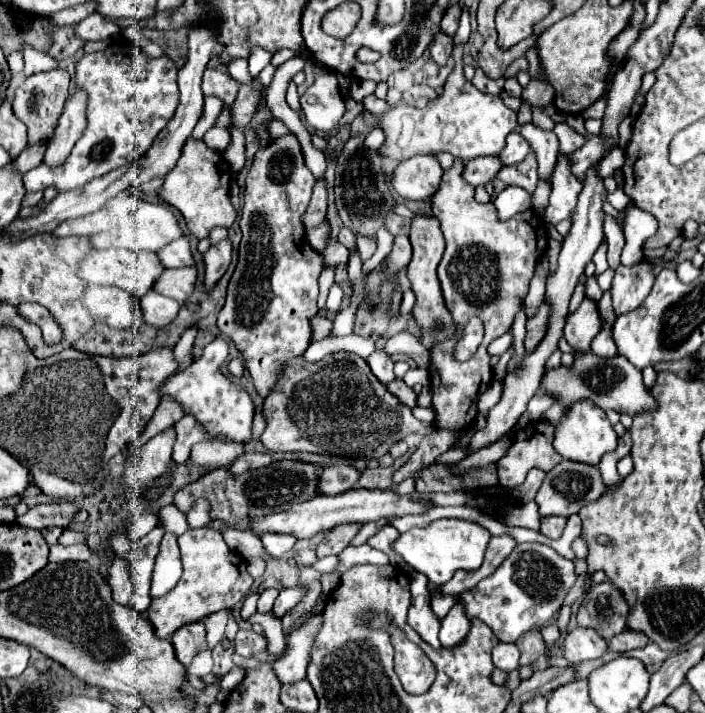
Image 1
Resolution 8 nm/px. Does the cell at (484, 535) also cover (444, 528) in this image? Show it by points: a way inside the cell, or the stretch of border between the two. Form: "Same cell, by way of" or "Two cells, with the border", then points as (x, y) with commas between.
Same cell, by way of (463, 526)

